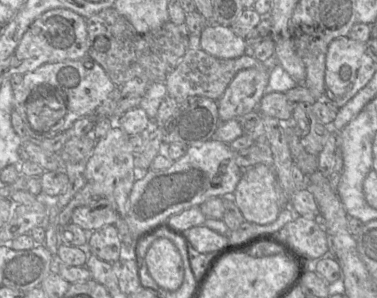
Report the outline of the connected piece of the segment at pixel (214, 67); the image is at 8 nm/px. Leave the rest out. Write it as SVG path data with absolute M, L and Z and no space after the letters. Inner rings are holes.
M189 48L164 82L167 95L174 98L178 104L192 97L207 97L218 101L237 72L253 68L258 63L261 62L247 53L237 58L221 59L208 54L201 48Z

